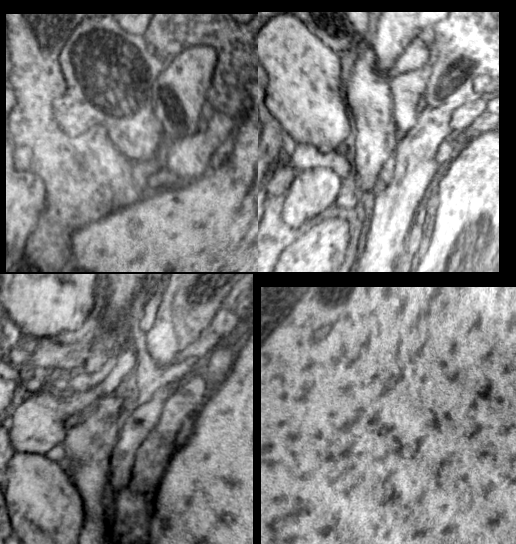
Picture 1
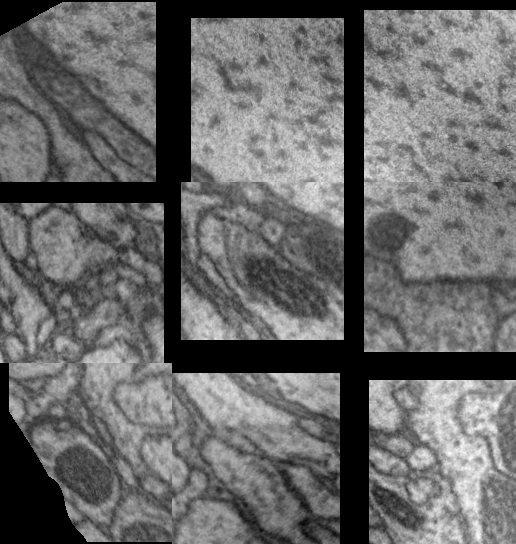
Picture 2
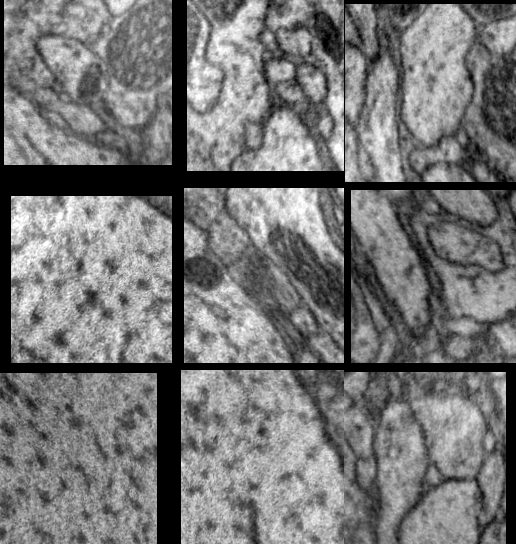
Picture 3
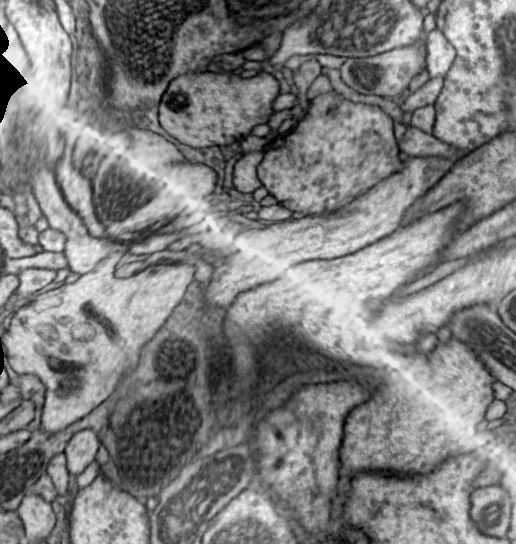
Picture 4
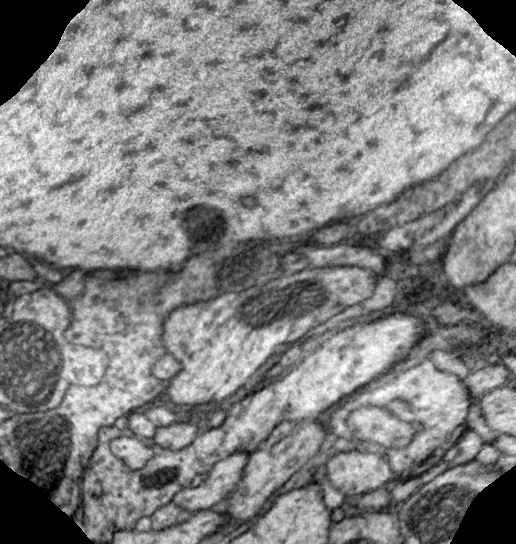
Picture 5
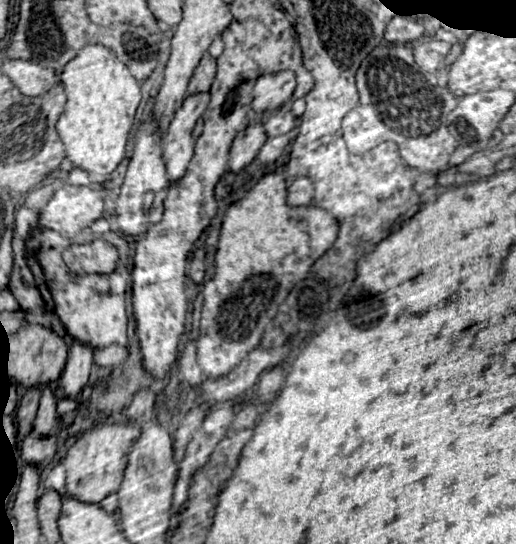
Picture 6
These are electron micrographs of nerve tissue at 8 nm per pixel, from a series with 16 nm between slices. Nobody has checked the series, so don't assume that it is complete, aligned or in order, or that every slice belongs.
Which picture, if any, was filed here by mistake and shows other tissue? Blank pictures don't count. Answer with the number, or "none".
4

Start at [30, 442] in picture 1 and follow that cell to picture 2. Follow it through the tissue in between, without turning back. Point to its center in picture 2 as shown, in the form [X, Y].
[61, 248]

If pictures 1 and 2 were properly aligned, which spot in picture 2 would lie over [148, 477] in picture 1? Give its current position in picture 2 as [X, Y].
[116, 131]

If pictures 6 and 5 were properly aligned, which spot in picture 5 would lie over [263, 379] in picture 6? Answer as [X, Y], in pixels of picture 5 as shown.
[330, 242]

